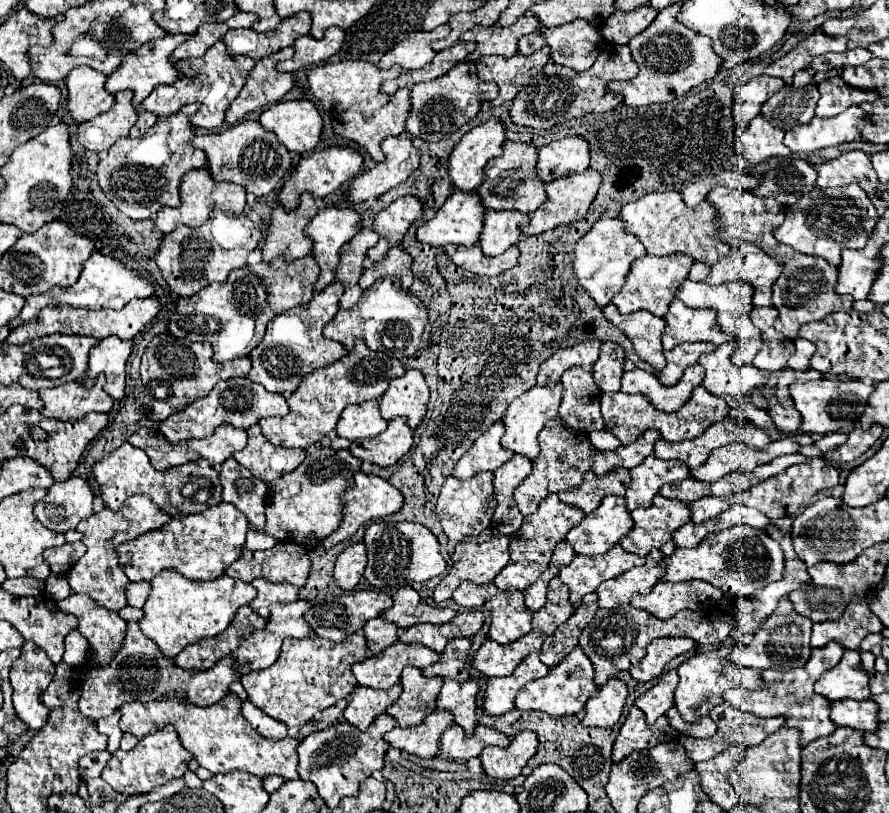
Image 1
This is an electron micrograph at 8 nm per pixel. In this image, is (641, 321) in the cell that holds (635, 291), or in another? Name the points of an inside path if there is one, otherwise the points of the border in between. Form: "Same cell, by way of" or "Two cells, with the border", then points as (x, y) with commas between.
Two cells, with the border (612, 303), (615, 303), (619, 312), (624, 315), (648, 310), (655, 314), (655, 316), (665, 317)

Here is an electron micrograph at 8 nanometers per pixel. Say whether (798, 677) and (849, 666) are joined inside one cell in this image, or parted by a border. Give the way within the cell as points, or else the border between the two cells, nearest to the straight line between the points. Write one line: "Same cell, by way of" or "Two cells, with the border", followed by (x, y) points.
Two cells, with the border (832, 703), (825, 696), (817, 694), (814, 685), (827, 670), (837, 666), (841, 661), (844, 649)

